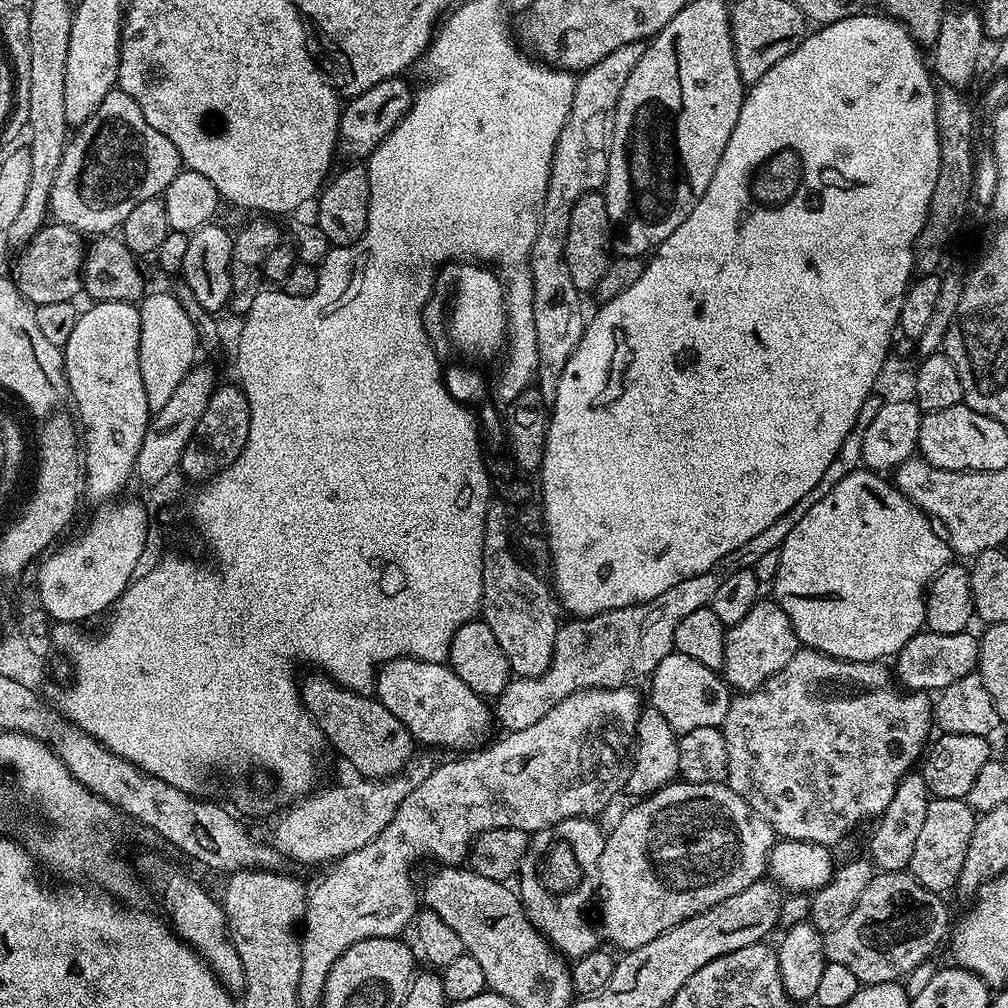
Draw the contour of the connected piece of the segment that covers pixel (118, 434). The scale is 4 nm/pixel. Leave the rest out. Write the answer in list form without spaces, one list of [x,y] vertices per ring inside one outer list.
[[[96,302],[88,307],[92,308],[85,312],[83,309],[77,315],[70,342],[66,342],[62,350],[64,376],[68,380],[71,403],[76,403],[75,415],[82,429],[82,480],[87,495],[89,492],[96,500],[108,500],[133,479],[132,471],[150,419],[148,395],[140,369],[140,309],[135,303],[126,302]]]

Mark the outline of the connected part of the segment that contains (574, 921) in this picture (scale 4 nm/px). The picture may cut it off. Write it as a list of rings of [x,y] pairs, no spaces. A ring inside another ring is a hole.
[[[575,816],[574,818],[570,818],[569,820],[563,820],[562,822],[558,822],[554,826],[550,826],[549,828],[544,828],[541,832],[533,832],[531,833],[529,842],[527,841],[526,847],[523,849],[524,857],[522,858],[521,866],[518,873],[518,881],[520,880],[520,888],[518,887],[518,895],[520,901],[524,903],[524,909],[526,910],[526,914],[528,915],[528,921],[531,922],[532,925],[544,936],[544,939],[548,941],[549,944],[552,945],[556,951],[565,958],[575,958],[581,956],[582,954],[590,954],[591,952],[597,951],[598,944],[596,944],[596,936],[598,940],[598,932],[594,927],[593,921],[592,924],[588,921],[588,903],[593,903],[594,897],[598,892],[598,885],[600,883],[600,855],[602,854],[602,850],[604,849],[604,842],[606,839],[605,829],[600,829],[598,825],[596,825],[597,821],[592,818],[585,818],[583,816]]]

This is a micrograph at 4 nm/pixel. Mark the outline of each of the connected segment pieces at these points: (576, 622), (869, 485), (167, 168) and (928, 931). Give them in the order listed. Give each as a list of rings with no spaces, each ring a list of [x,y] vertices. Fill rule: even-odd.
[[[719,571],[703,572],[694,578],[686,578],[686,582],[678,582],[678,586],[670,586],[666,594],[658,594],[645,604],[626,606],[618,610],[606,610],[602,614],[568,618],[561,623],[554,638],[553,660],[549,668],[540,677],[513,678],[509,680],[506,690],[495,701],[494,720],[497,725],[504,727],[505,733],[526,730],[528,726],[534,726],[540,718],[546,718],[562,698],[570,698],[570,694],[584,692],[587,688],[623,688],[631,685],[632,680],[639,676],[651,677],[652,671],[674,650],[674,630],[678,630],[678,622],[694,610],[702,610],[712,603],[712,595],[722,576]]]
[[[857,470],[846,474],[846,478],[842,478],[842,482],[838,482],[838,486],[834,486],[834,490],[830,490],[830,494],[826,494],[818,502],[808,504],[806,514],[792,527],[790,534],[778,549],[780,561],[776,578],[770,584],[773,592],[771,595],[774,597],[776,605],[786,614],[786,618],[790,618],[790,626],[794,626],[797,641],[805,648],[812,648],[816,652],[825,652],[827,656],[833,656],[839,660],[884,662],[900,653],[906,646],[906,642],[910,642],[910,638],[914,638],[917,632],[925,627],[926,589],[932,579],[950,563],[950,549],[947,539],[941,535],[937,525],[929,516],[909,496],[899,492],[891,479],[884,479],[888,478],[871,470]]]
[[[113,90],[102,98],[102,106],[71,133],[64,146],[62,166],[58,166],[50,190],[51,219],[81,234],[111,233],[123,225],[126,214],[138,202],[163,194],[180,171],[182,161],[174,142],[146,122],[130,94]]]
[[[877,871],[870,886],[866,886],[862,898],[858,898],[858,906],[850,910],[850,918],[846,918],[838,930],[830,930],[824,936],[825,961],[847,966],[860,979],[861,985],[899,981],[904,978],[900,976],[914,971],[943,940],[945,943],[950,932],[950,920],[948,924],[948,908],[944,905],[944,900],[943,895],[926,890],[907,871]]]

